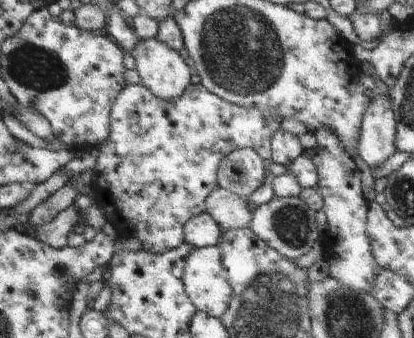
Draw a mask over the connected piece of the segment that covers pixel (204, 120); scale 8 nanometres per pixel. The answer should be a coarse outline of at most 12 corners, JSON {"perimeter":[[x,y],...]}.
{"perimeter":[[192,84],[122,90],[98,194],[144,250],[186,244],[236,150],[280,120]]}

